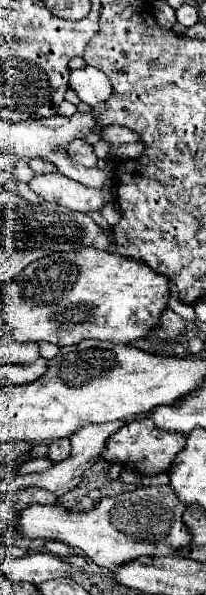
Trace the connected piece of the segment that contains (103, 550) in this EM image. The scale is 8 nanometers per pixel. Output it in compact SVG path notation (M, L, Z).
M140 486L130 492L112 496L112 498L102 498L98 502L98 506L88 512L68 512L64 506L58 506L58 504L50 504L50 506L30 504L24 510L20 510L16 528L18 528L20 536L30 538L30 540L46 538L46 540L64 542L72 548L80 548L98 566L114 570L122 562L128 562L128 560L134 560L140 556L172 556L172 554L176 554L178 548L186 546L190 542L190 532L186 530L186 526L182 522L184 510L186 510L186 506L176 498L176 494L172 492L170 486Z

